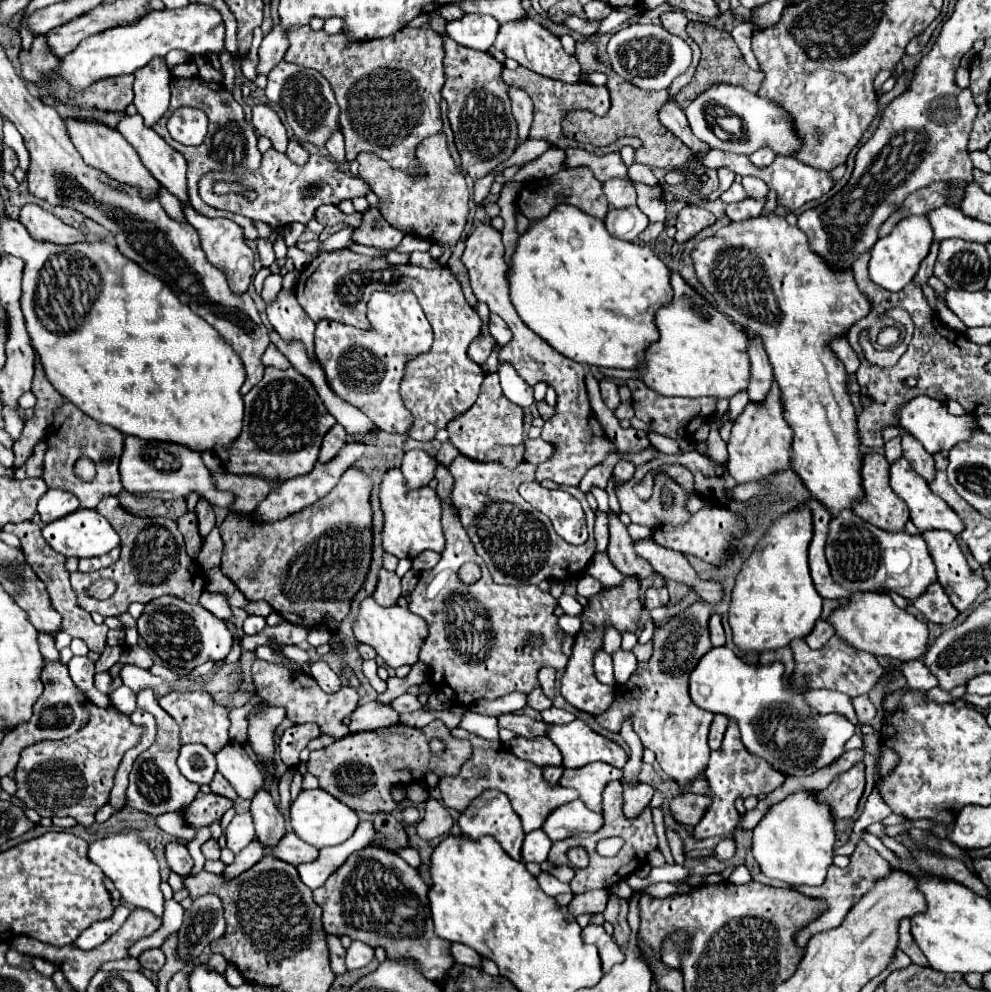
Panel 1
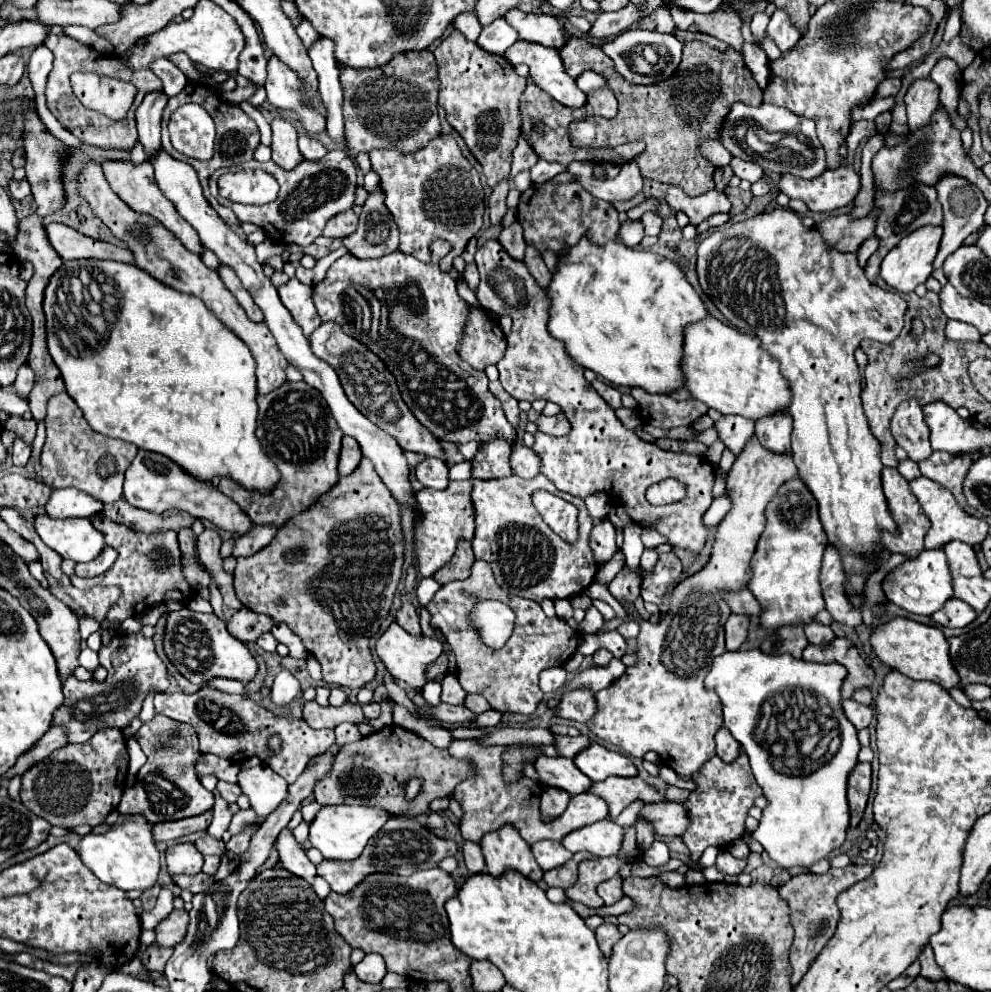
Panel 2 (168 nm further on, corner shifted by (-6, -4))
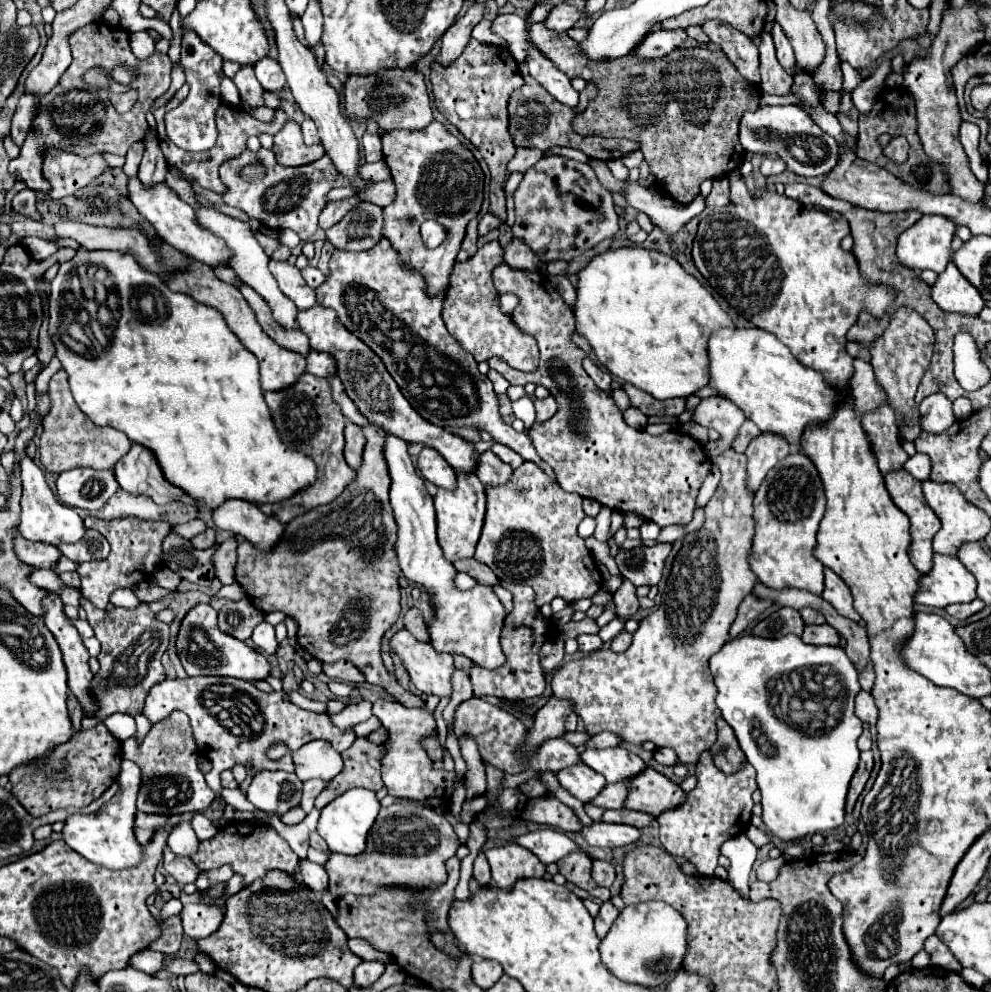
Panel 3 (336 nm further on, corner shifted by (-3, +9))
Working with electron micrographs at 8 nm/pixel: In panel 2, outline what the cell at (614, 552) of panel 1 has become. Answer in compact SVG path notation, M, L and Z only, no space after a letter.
M627 565L621 567L617 577L609 583L609 591L617 601L629 601L633 603L639 597L639 587L643 583L641 569L631 569Z

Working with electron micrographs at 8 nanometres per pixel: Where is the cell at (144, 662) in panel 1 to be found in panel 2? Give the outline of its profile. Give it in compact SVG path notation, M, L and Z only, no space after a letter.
M115 633L109 645L101 646L98 655L100 664L107 664L108 675L103 683L79 681L73 675L63 681L65 701L55 709L51 727L63 727L69 743L85 743L103 727L123 729L135 715L139 715L147 691L153 689L163 693L169 687L165 663L157 657L153 641L145 639L141 633Z

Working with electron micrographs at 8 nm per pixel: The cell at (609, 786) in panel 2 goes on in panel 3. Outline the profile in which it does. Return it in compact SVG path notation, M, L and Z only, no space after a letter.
M646 768L644 774L628 780L626 784L630 786L626 806L636 812L652 814L652 818L658 818L664 810L672 810L672 806L684 802L680 786L654 768Z

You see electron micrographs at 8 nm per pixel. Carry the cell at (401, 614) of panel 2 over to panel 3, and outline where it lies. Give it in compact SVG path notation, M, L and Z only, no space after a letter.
M410 608L404 616L404 624L406 624L406 630L412 632L412 636L420 642L428 642L428 630L426 630L426 624L422 620L422 614L418 608Z

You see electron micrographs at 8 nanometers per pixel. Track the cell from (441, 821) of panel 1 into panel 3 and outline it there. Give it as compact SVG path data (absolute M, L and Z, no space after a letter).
M476 856L474 878L476 878L478 886L492 886L492 876L490 876L490 866L488 866L486 856Z

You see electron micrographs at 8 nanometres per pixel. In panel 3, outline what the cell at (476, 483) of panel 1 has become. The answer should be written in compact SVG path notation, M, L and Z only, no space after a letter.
M524 462L514 470L512 478L504 486L486 486L486 498L486 524L474 558L484 562L502 582L532 586L538 608L550 604L554 598L562 598L568 604L580 598L592 598L602 588L602 574L598 572L598 564L592 552L586 548L584 540L578 536L578 524L586 516L582 510L582 498L578 494L564 492L558 484L552 484L536 464Z

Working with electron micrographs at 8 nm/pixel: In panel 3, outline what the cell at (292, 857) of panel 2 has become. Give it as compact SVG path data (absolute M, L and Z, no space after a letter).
M304 860L302 862L302 880L304 886L310 888L312 892L324 892L328 888L328 874L322 866Z

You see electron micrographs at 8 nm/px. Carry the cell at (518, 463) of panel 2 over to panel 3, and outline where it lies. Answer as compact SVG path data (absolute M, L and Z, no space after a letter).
M494 444L492 446L492 452L496 452L496 456L502 460L502 462L506 462L506 464L510 464L512 468L518 468L518 466L522 466L522 458L516 454L516 452L512 452L512 450L508 450L508 446L504 446L504 444Z

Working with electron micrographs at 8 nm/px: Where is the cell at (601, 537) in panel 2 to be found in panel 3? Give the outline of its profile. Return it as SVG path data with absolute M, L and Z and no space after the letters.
M590 538L590 540L586 540L586 546L592 550L594 558L608 568L608 572L612 576L622 576L620 570L618 570L618 566L616 566L616 562L614 562L614 558L610 556L610 548L608 548L606 542L598 542L596 538Z

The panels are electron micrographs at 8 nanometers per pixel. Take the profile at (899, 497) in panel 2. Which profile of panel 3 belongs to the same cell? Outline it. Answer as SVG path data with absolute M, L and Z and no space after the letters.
M898 470L892 474L884 476L886 482L886 490L892 496L894 504L910 518L910 536L912 536L912 544L910 544L910 560L912 564L922 572L928 574L928 570L932 570L932 558L934 558L934 550L932 550L932 538L936 534L936 530L940 530L940 520L936 518L936 514L932 512L932 508L924 502L924 494L922 494L922 484L916 482L906 470Z

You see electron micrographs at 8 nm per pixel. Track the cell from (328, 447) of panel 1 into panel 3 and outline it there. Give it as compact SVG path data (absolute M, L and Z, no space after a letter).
M348 422L346 424L346 450L344 450L344 456L346 456L346 462L350 468L358 470L360 468L360 462L362 462L362 454L364 454L364 434L362 434L362 428Z

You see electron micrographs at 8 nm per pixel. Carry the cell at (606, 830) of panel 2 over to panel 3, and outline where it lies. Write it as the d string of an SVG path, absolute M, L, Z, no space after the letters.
M594 822L592 826L582 828L580 834L590 846L602 846L602 848L632 846L640 840L638 828L624 824L606 824L606 822Z

